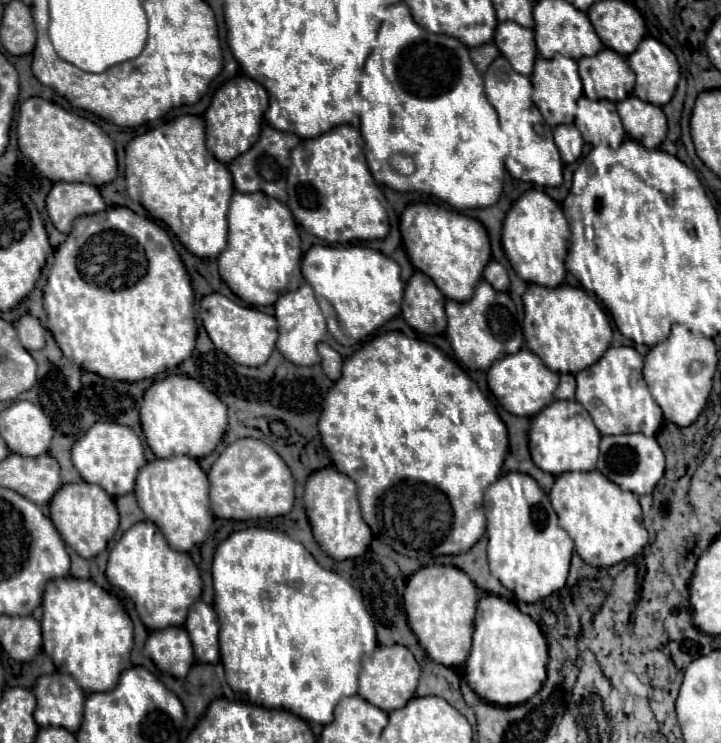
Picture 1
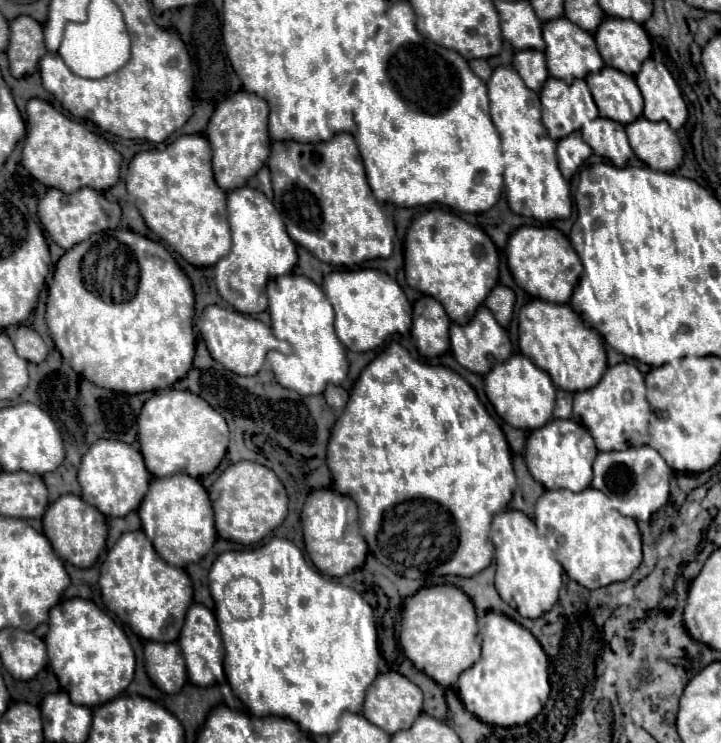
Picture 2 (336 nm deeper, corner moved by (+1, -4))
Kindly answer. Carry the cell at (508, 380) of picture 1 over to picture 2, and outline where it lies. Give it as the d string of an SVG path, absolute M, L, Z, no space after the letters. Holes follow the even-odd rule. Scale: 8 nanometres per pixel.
M514 354L512 358L498 362L484 378L484 390L498 416L520 430L536 430L552 420L552 410L556 402L556 388L548 374L540 370L532 360L522 354Z

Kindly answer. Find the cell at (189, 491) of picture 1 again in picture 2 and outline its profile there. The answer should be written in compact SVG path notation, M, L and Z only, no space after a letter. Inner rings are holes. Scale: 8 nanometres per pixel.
M174 474L168 478L154 478L148 491L137 513L143 532L160 558L178 568L202 560L216 542L214 514L204 486L188 474Z

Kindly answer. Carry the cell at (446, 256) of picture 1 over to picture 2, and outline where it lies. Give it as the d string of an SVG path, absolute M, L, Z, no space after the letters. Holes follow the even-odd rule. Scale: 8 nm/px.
M440 208L418 216L406 232L406 282L414 290L436 298L454 324L468 324L498 284L498 250L478 226Z

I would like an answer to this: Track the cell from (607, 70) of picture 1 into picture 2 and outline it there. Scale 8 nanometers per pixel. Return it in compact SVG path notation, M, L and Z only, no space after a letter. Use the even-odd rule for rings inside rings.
M606 66L598 74L588 74L586 82L602 118L626 126L642 116L642 98L634 76Z

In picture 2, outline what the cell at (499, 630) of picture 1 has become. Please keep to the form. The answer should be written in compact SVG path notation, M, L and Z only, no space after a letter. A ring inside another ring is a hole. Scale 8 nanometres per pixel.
M488 612L478 620L482 636L482 658L460 674L458 694L462 704L478 720L492 726L520 726L542 710L542 698L550 696L548 656L538 640L518 622L498 612Z

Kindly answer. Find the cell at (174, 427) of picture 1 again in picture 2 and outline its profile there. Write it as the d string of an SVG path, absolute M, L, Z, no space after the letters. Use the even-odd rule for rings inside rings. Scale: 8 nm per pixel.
M166 390L144 402L138 416L138 442L144 464L154 478L186 472L192 478L212 474L228 448L228 426L224 418L200 396L188 390Z

